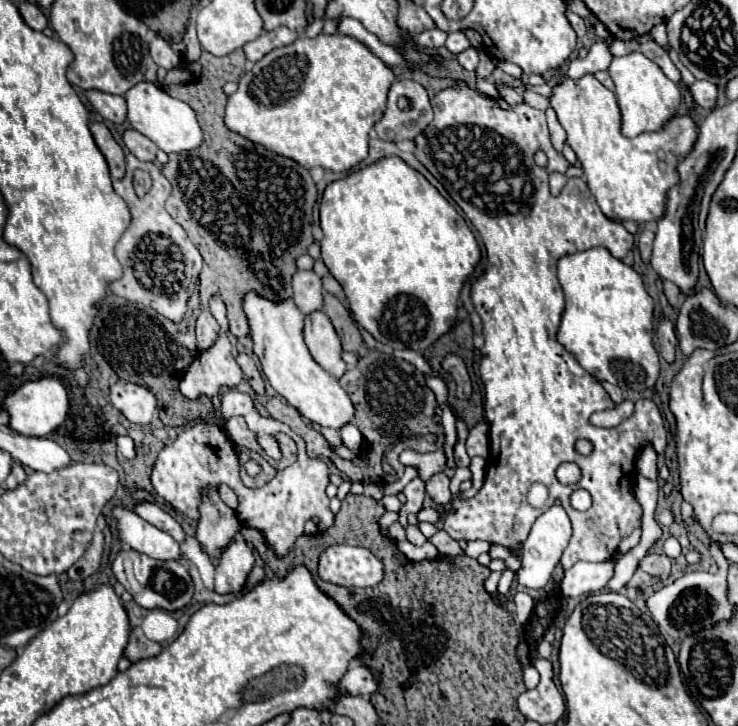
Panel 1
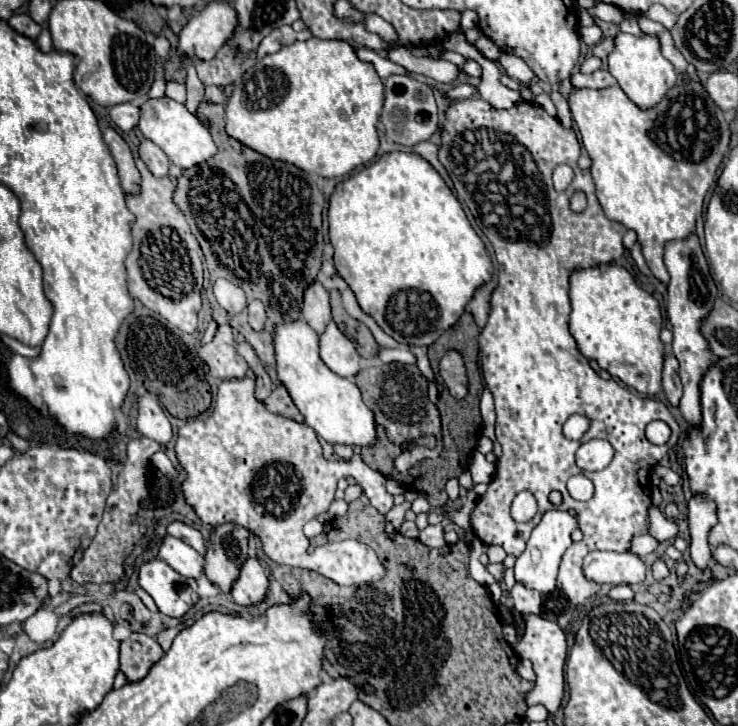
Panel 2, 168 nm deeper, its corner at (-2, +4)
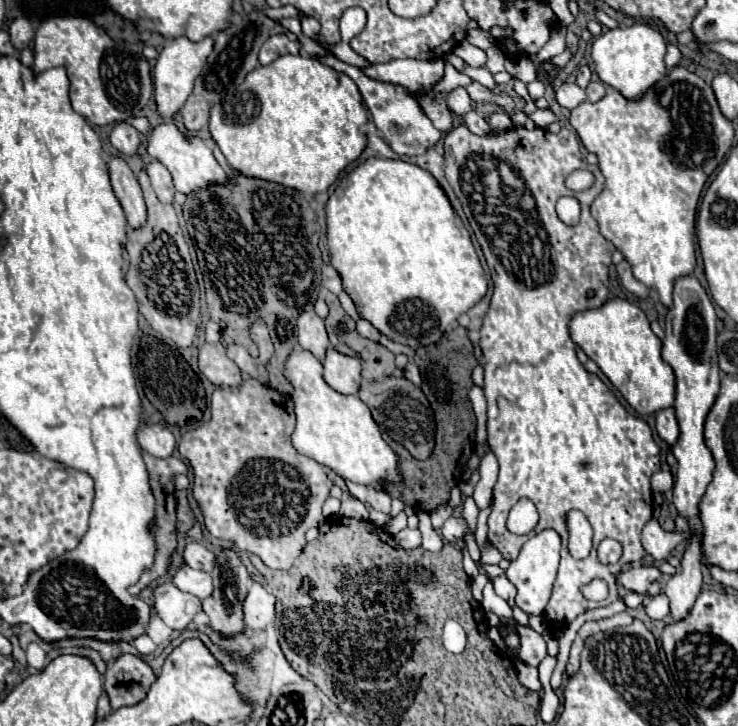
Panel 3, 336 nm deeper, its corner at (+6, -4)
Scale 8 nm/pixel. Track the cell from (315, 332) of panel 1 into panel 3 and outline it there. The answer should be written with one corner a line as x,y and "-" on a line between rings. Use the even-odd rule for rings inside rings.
328,348
324,364
324,380
340,394
358,394
360,390
360,360

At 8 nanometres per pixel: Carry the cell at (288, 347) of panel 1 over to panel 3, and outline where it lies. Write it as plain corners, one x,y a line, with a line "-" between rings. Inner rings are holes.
294,350
286,360
286,378
292,382
292,400
296,404
296,430
292,434
294,448
328,466
344,480
354,484
384,488
386,484
402,484
398,454
386,444
370,408
358,396
342,396
322,378
322,364
310,352

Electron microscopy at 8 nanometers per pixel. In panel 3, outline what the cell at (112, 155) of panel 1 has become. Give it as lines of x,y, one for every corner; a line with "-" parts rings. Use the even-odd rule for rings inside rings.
110,158
108,168
110,168
114,194
126,212
130,228
134,230
142,228
146,224
146,204
134,172
128,168
128,164
122,158

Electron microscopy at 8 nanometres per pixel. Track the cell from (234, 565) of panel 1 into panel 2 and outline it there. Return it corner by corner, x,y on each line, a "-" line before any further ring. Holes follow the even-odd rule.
248,558
242,564
240,574
232,584
232,590
230,590
232,600
240,606
252,606
266,596
266,590
268,590
268,578
258,558

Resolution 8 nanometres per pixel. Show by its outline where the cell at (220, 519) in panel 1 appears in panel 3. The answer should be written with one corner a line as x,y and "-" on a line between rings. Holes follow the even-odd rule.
224,548
220,554
218,554
218,564
212,572
212,578
214,578
214,596
212,598
206,598
202,602
204,606
204,612
208,614
210,618
210,628
220,632
224,638
232,638
232,636
238,636
244,632
244,614
242,614
242,602
248,594
248,570
246,566
240,562
240,558
234,554
234,550
228,550

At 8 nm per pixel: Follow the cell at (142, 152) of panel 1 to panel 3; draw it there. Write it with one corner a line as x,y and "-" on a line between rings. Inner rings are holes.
152,162
152,164
148,164
146,172
148,172
150,180
152,180
152,188
154,188
158,200
164,202
164,204
172,204
176,188
172,184
172,176
170,176
168,168
164,164
160,164
160,162

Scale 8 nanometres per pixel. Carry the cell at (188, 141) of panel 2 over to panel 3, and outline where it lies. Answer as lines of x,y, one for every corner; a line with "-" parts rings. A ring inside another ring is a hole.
162,122
158,128
150,132
150,142
148,142
148,154
156,160
160,160
172,174
174,186
182,194
192,194
196,190
208,188
210,184
224,186
228,184
228,174
224,168
216,162
210,146
200,140
200,138
188,138
184,136
172,122

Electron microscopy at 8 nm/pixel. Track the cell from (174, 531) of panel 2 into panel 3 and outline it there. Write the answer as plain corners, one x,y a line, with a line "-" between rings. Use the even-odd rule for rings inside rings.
190,542
184,548
184,560
190,568
196,568
196,570
202,570
202,572
212,572
214,564
216,564
216,554
206,550
202,544

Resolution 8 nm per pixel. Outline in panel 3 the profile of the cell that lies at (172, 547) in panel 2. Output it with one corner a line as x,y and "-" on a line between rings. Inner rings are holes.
182,566
182,568
176,572
174,584
176,584
182,592
190,592
190,594
198,596
200,600
208,598
208,596
214,592
212,576
206,574
206,572
192,570
190,566

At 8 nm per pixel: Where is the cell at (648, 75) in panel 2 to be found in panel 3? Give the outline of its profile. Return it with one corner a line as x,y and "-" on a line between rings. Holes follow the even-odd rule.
646,24
618,26
612,30
606,30
592,44
592,60
600,80
616,88
622,96
630,100
640,98
652,84
662,80
662,76
666,74
664,54
666,54
666,42
662,34
652,30

